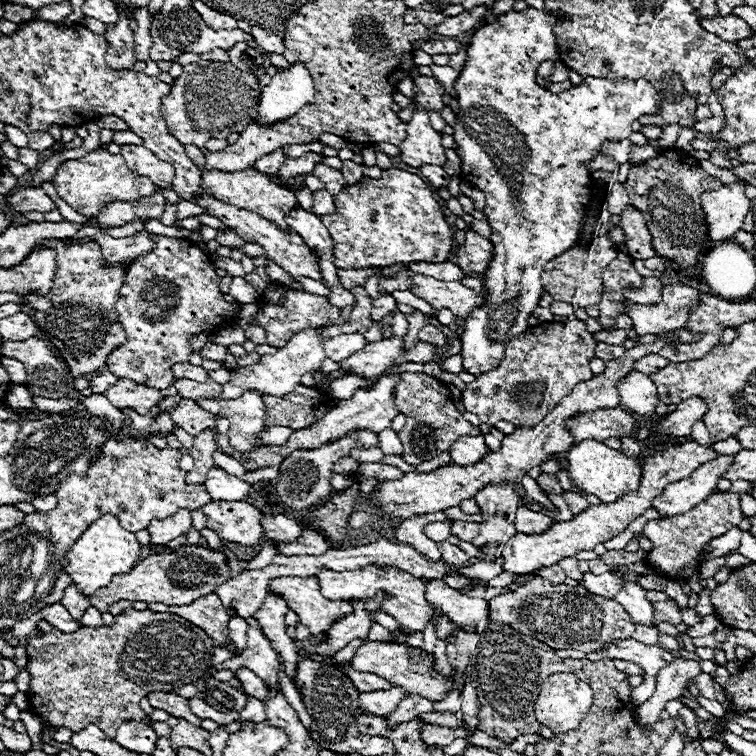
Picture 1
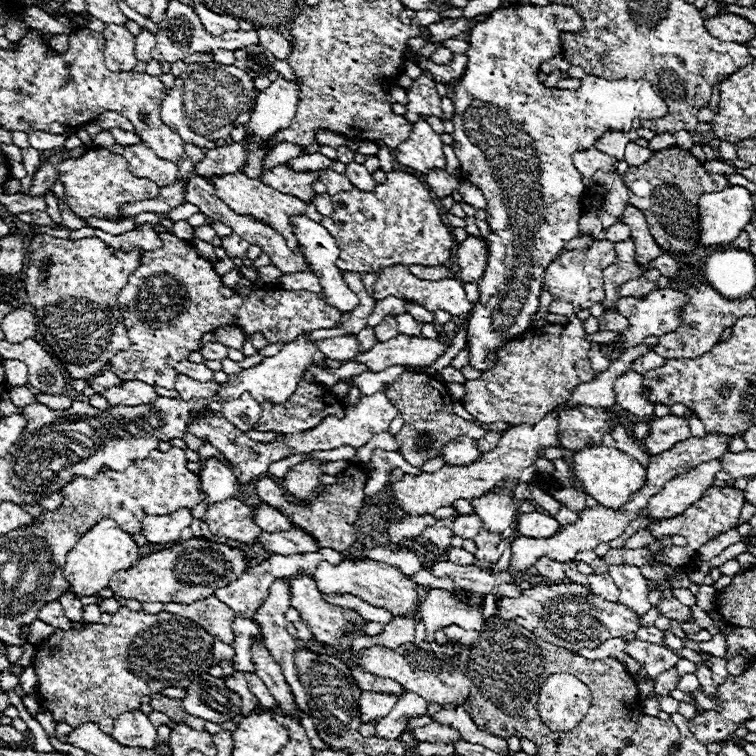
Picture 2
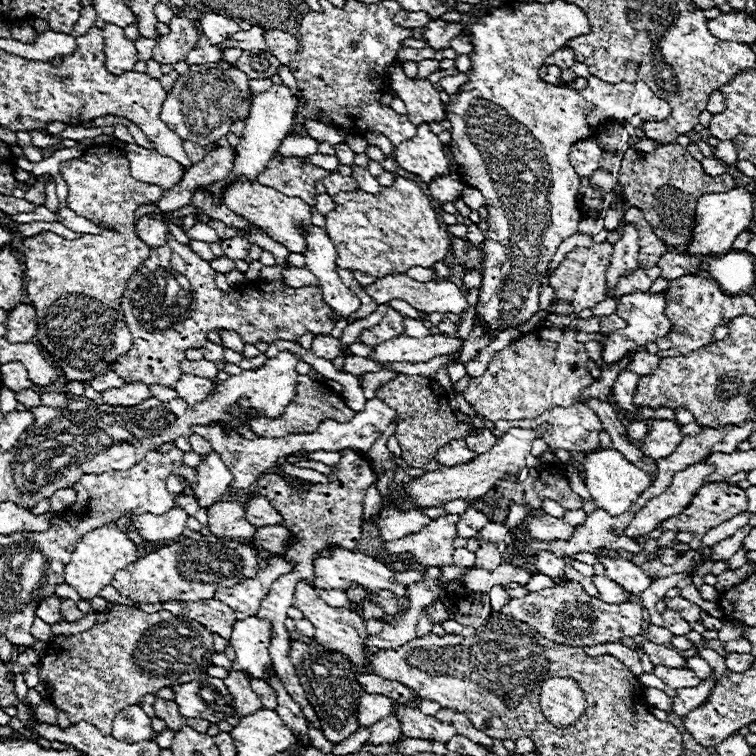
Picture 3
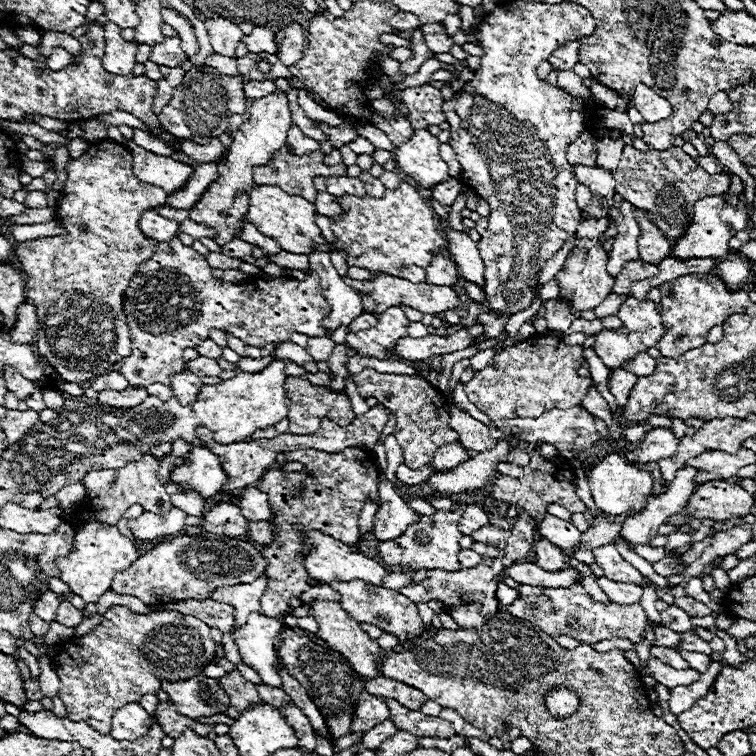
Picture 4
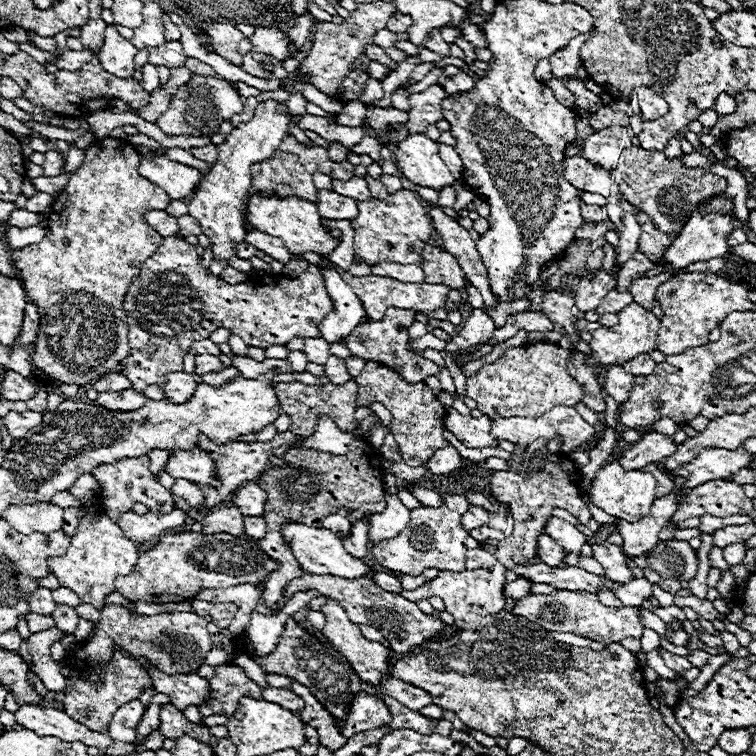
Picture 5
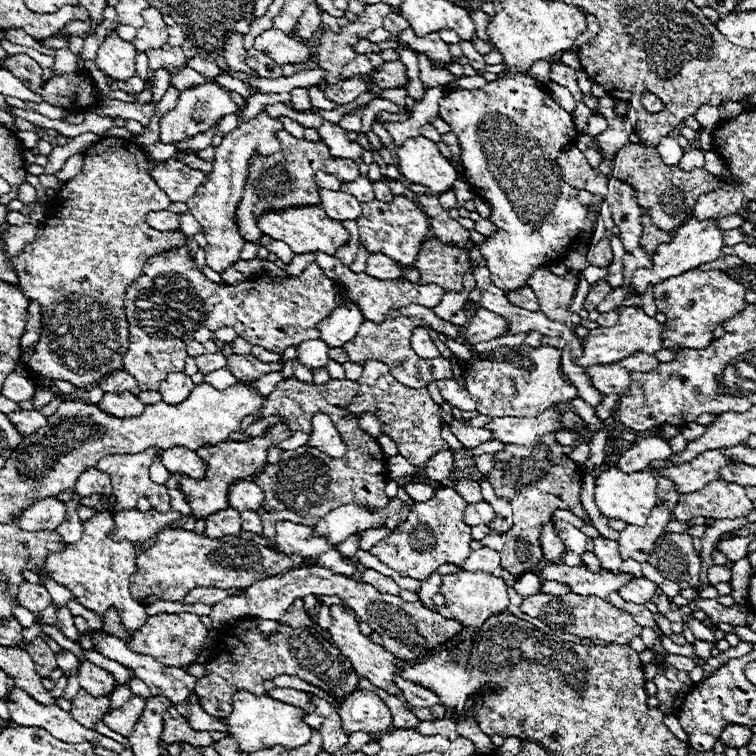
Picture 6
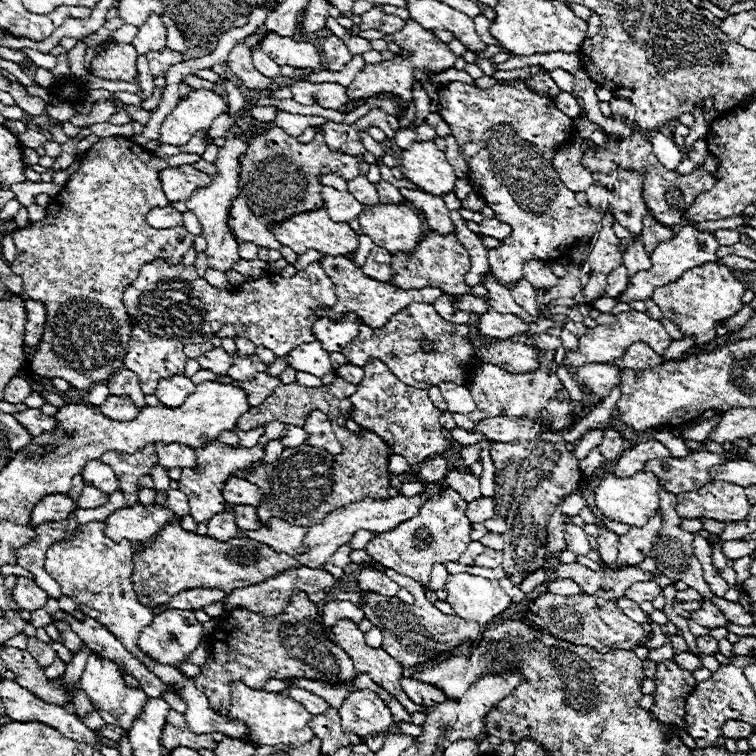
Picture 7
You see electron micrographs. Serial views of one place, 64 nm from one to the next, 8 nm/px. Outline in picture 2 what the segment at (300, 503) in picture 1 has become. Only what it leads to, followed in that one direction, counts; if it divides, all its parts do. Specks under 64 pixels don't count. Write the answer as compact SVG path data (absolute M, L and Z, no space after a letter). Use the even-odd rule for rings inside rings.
M306 460L306 462L300 462L296 466L292 466L284 480L282 480L282 486L284 490L288 492L290 498L296 498L296 500L308 500L314 490L318 490L320 482L318 482L318 476L322 474L320 468L318 468L320 462L316 460Z

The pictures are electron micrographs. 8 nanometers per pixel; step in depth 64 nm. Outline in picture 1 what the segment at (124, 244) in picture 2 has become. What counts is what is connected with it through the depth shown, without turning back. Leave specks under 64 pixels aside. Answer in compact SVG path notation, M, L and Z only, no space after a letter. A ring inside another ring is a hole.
M140 230L134 236L126 238L112 238L108 234L98 234L94 240L102 246L102 254L108 264L124 262L128 258L138 258L156 248L156 242L150 240L150 234L146 230Z

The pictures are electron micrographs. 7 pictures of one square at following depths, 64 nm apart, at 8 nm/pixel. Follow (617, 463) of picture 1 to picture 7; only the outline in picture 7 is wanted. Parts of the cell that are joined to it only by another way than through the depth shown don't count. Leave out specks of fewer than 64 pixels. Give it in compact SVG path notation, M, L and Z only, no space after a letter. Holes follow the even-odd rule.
M636 472L630 478L616 478L614 474L606 474L594 488L594 498L596 498L596 508L610 520L618 520L628 526L638 526L642 528L648 518L656 510L660 510L660 496L658 496L658 478L654 472Z

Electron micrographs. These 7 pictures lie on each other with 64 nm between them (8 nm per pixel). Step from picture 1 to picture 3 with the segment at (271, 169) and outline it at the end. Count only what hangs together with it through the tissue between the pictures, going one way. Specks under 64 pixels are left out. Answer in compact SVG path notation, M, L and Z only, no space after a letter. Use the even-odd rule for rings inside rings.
M290 134L284 138L284 144L280 144L278 152L282 156L310 156L318 152L318 142L310 136L302 136L302 134Z

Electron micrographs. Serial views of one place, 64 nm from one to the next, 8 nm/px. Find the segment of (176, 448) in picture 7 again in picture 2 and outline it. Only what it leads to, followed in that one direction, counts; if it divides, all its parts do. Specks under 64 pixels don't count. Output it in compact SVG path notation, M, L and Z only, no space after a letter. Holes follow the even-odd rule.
M212 456L206 462L204 470L200 472L200 492L206 496L206 500L202 500L200 504L196 504L196 508L192 508L192 516L202 518L210 504L234 498L236 490L238 480L232 474L232 470L226 464L222 464L216 456Z

